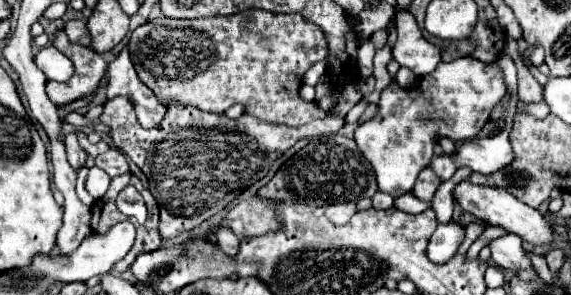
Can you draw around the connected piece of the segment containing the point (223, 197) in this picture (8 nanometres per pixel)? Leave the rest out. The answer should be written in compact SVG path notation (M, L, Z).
M349 83L327 117L303 125L301 131L299 127L261 121L247 113L239 119L231 119L225 113L213 115L175 101L167 103L161 129L143 129L137 123L133 103L127 97L107 101L103 105L105 111L101 121L111 127L113 145L149 179L149 191L155 195L161 209L161 237L173 239L201 227L207 219L221 213L241 191L263 179L275 159L279 159L299 139L335 135L343 127L345 115L361 101L361 97L359 83Z

